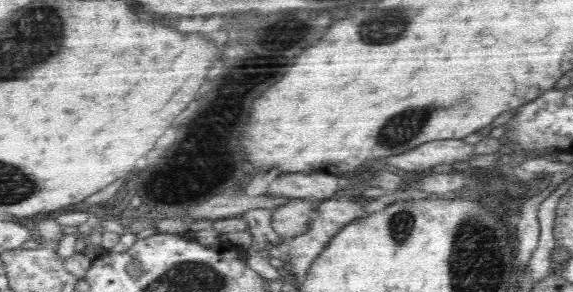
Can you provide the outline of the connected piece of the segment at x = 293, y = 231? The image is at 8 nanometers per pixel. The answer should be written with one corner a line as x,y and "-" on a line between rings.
293,199
272,210
272,228
281,236
291,239
306,233
310,221
318,217
315,203
306,199

